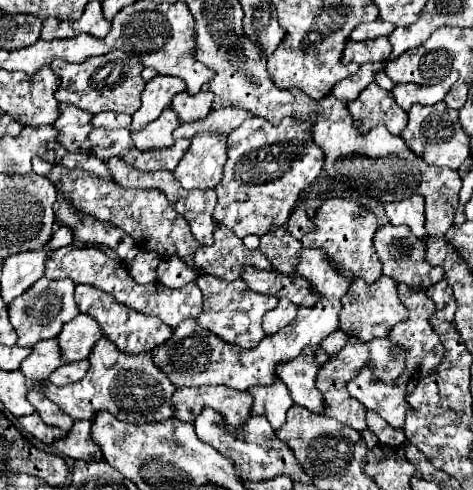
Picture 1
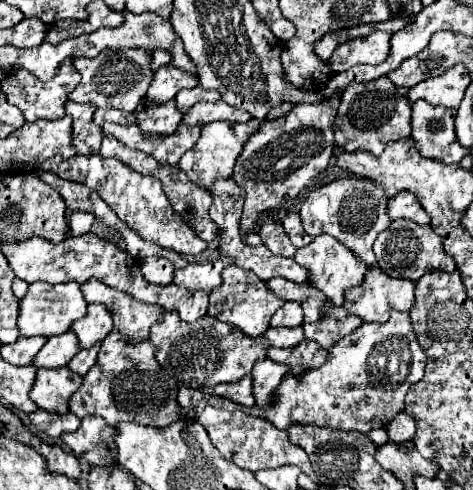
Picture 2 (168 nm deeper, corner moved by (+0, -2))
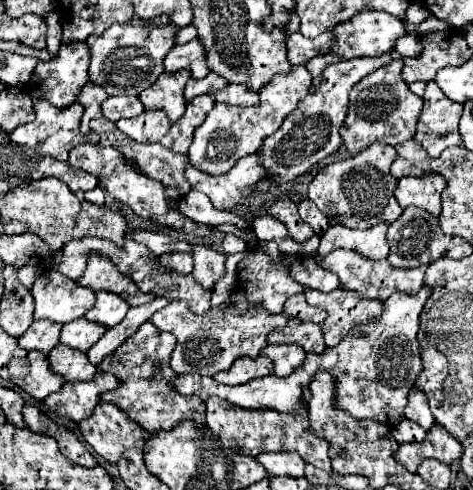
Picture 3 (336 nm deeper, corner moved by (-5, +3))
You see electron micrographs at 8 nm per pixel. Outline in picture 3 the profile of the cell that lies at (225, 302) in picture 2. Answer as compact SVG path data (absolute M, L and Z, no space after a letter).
M259 248L249 252L239 264L239 288L245 290L249 306L261 306L269 314L283 312L289 296L301 294L303 286L293 282L289 270L273 266Z

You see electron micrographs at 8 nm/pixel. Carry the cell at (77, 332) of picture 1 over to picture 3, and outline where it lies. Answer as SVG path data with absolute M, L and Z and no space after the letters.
M97 292L97 302L89 310L89 314L85 314L85 318L89 322L99 324L99 326L111 328L111 326L115 326L117 322L123 320L127 310L129 310L129 304L125 300L121 300L117 294L113 294L113 292Z

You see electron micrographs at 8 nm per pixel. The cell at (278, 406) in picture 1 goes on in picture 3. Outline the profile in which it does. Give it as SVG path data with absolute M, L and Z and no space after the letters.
M293 344L265 346L265 350L261 350L261 356L273 362L273 376L287 376L305 360L305 352Z

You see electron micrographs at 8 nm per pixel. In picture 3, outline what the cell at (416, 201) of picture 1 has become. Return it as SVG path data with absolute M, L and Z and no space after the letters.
M429 174L423 178L401 178L395 190L395 198L401 208L417 206L433 216L441 212L441 190L445 188L445 180L439 174Z

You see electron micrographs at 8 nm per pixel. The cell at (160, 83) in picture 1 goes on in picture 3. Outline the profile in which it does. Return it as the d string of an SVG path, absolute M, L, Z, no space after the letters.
M193 38L189 44L173 46L171 52L165 56L163 66L165 66L165 74L175 74L179 70L189 70L193 78L205 78L209 74L203 46L197 38Z

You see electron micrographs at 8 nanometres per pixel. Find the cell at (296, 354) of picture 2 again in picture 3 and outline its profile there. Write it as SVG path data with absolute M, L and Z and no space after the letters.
M289 320L285 330L273 330L267 342L269 344L297 344L305 352L315 352L315 354L321 354L327 348L323 342L319 324L297 322L297 320Z

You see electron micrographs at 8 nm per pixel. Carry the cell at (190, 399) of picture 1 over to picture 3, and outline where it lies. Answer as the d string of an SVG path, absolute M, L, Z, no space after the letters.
M263 356L259 358L239 358L229 370L221 372L215 376L217 382L221 384L229 384L229 386L239 386L245 384L253 378L261 378L271 374L271 362Z

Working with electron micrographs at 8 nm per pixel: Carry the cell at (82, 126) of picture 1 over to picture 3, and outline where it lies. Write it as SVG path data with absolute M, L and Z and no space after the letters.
M87 82L87 84L81 88L81 94L77 96L77 102L83 104L83 108L85 108L85 114L83 114L83 118L81 118L81 132L83 132L83 134L89 134L89 132L91 132L89 122L91 122L93 118L99 118L99 116L101 116L101 104L103 104L105 98L107 98L105 90L103 90L101 86L97 86L97 84Z

